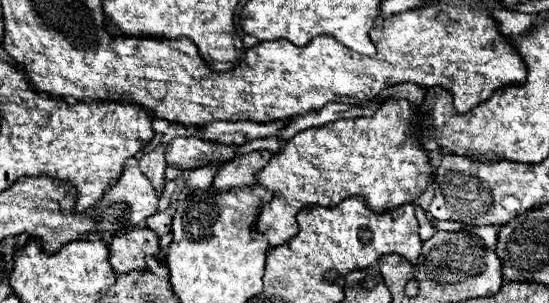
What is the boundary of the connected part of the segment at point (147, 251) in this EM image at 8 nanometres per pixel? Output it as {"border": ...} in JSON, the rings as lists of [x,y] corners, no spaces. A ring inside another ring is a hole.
{"border":[[[150,229],[124,231],[110,241],[110,263],[116,273],[132,273],[146,269],[146,257],[156,257],[160,253],[158,235]]]}

